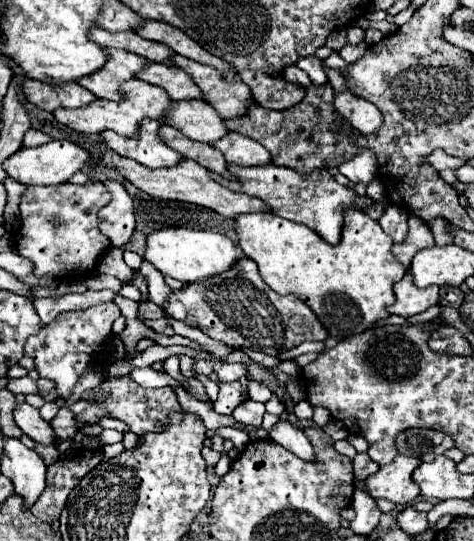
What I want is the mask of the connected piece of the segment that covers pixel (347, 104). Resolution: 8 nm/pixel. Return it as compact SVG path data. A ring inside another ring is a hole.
M325 67L325 73L327 73L329 83L333 85L333 89L337 93L337 97L335 97L337 113L343 119L347 119L353 125L353 129L359 129L365 135L375 133L381 127L381 113L379 113L379 109L373 103L349 93L345 89L343 75L337 69Z

